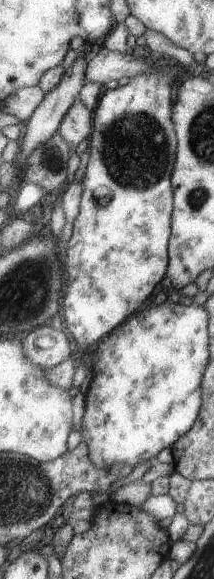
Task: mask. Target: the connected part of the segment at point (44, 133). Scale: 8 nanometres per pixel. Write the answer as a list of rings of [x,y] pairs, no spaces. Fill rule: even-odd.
[[[79,51],[77,58],[68,69],[64,69],[63,78],[61,82],[53,90],[45,93],[41,104],[37,106],[35,112],[28,118],[27,130],[25,130],[25,137],[21,142],[20,151],[17,157],[17,162],[21,169],[26,165],[26,158],[35,150],[39,143],[45,142],[55,131],[58,130],[65,113],[71,108],[75,99],[79,98],[80,90],[86,83],[86,68],[91,56],[86,56]]]

